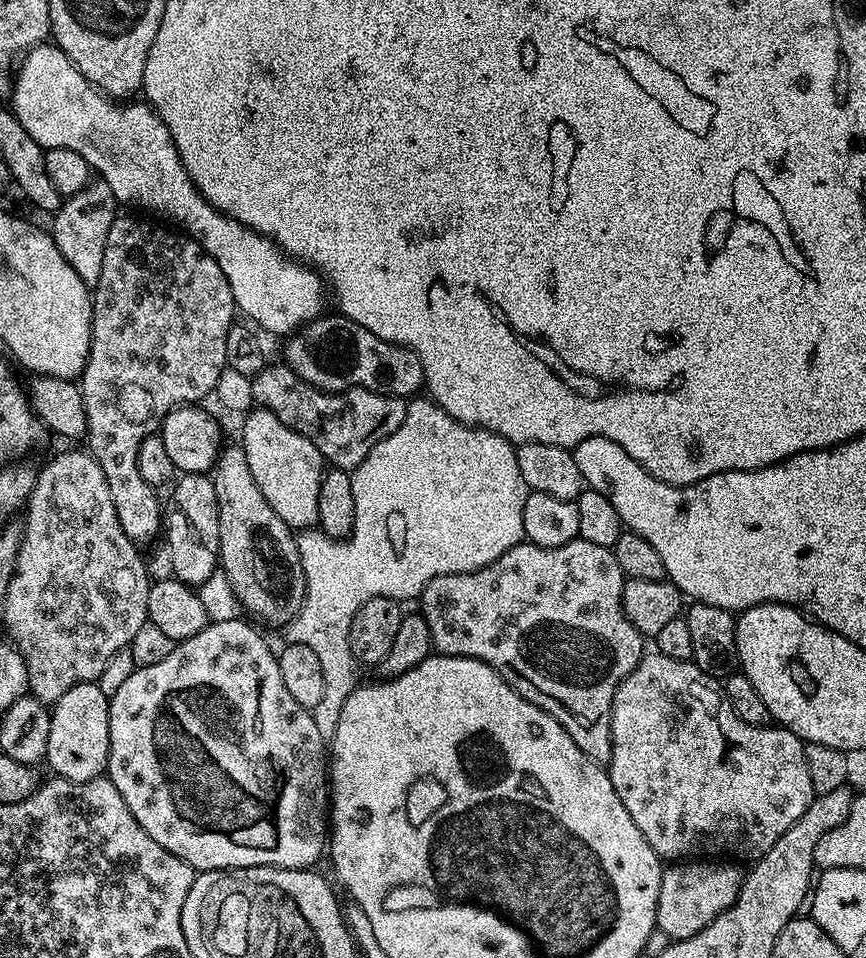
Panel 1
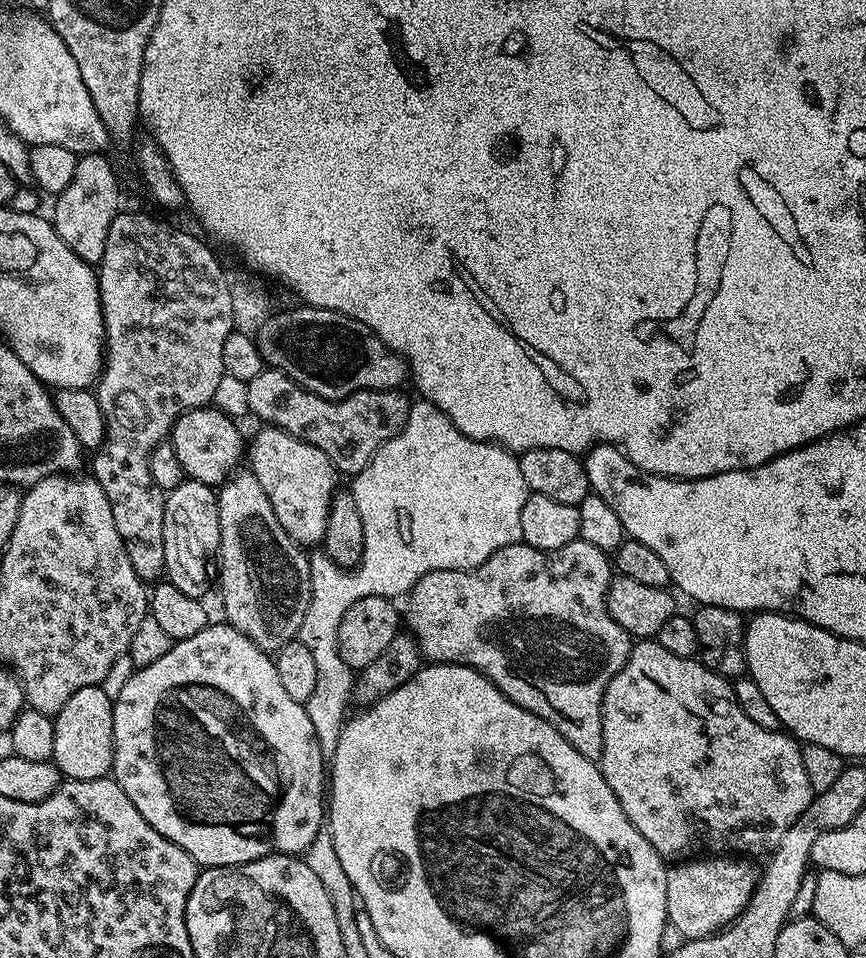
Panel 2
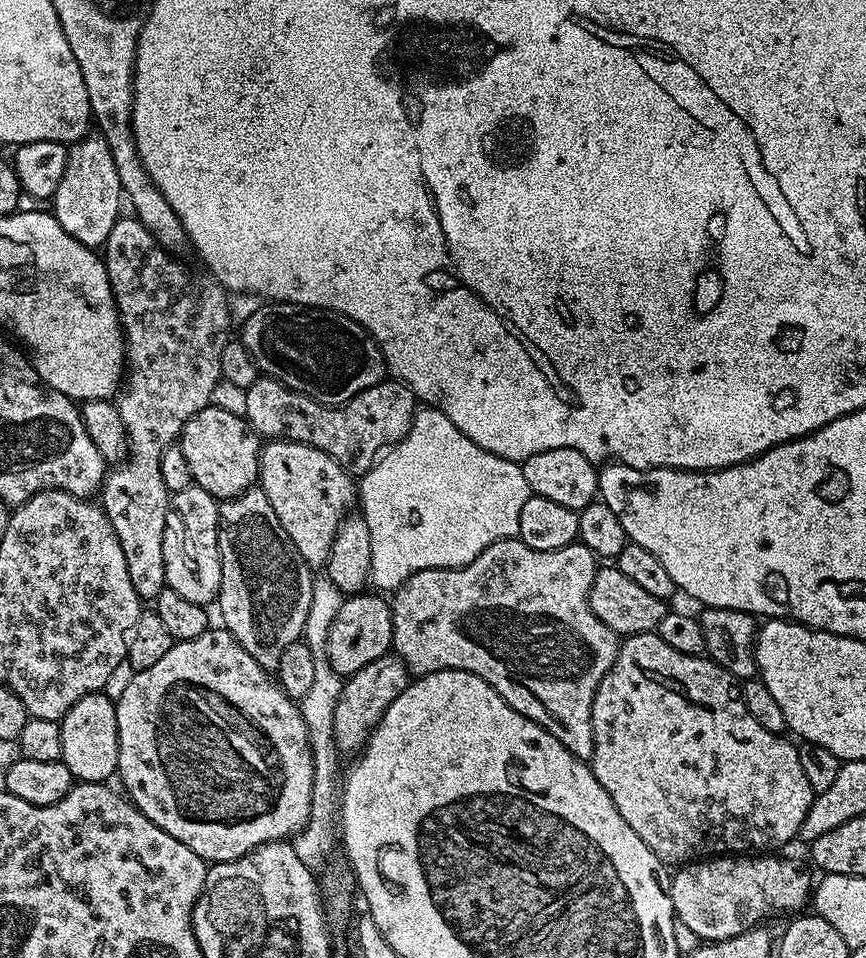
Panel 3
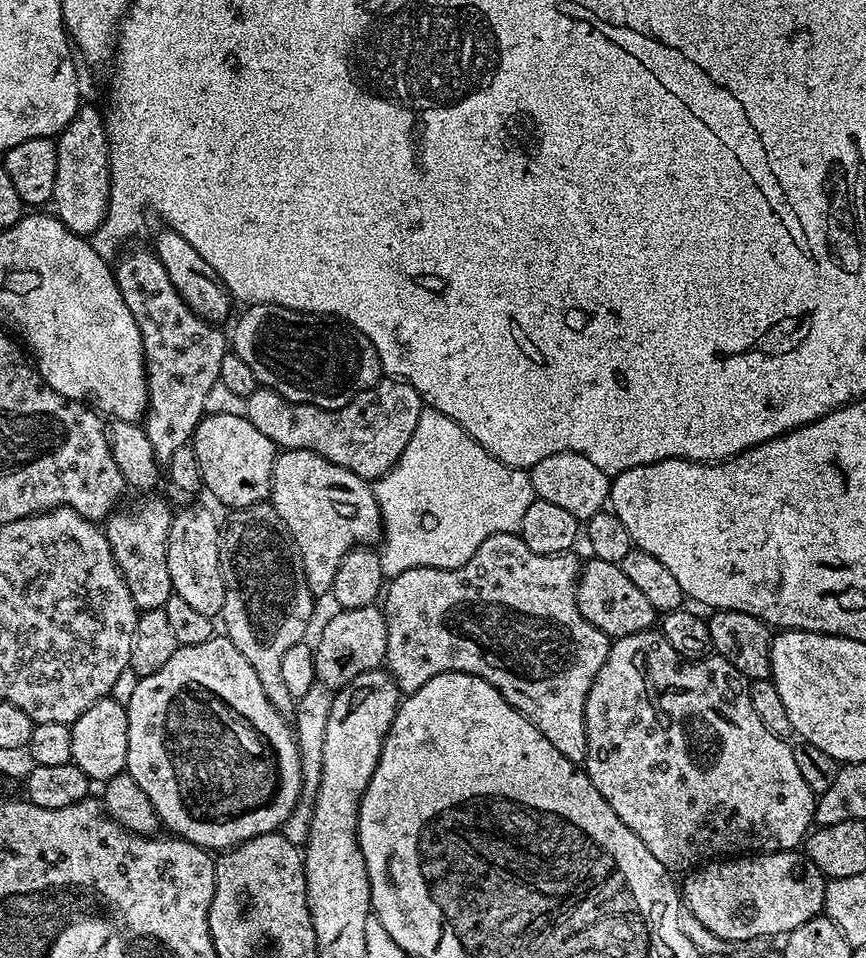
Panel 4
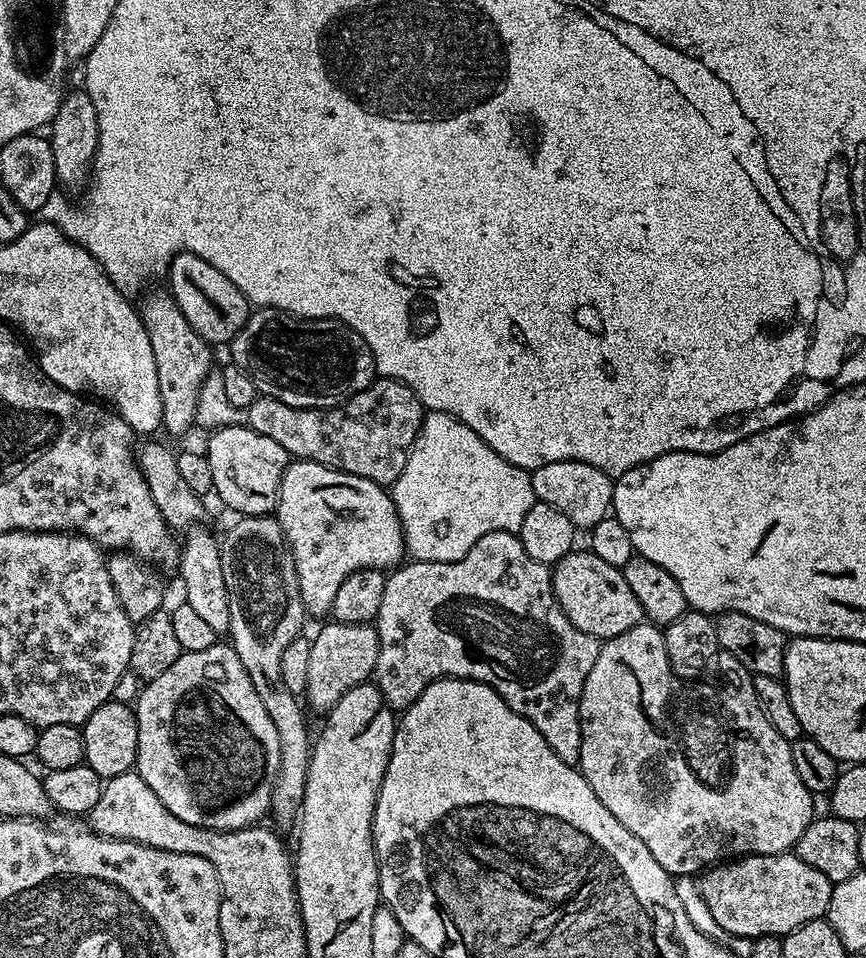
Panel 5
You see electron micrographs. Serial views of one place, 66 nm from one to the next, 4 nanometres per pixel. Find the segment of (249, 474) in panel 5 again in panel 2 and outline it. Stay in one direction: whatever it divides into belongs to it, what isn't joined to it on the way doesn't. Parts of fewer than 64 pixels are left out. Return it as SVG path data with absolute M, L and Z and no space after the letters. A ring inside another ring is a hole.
M215 406L195 408L177 418L170 439L187 479L219 486L241 467L246 456L246 436L244 440L236 424L239 423L233 417Z

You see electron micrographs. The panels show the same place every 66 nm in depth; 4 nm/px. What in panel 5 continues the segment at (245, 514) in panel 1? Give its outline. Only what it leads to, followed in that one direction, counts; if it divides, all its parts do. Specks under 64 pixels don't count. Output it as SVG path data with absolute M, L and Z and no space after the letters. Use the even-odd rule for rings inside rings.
M275 515L240 516L237 521L237 524L225 534L224 540L222 536L219 541L222 578L226 578L226 590L230 598L230 626L227 635L242 666L246 666L246 674L250 674L250 683L254 685L258 699L262 706L266 706L266 714L270 714L270 722L274 722L274 730L278 730L280 769L272 791L270 816L280 824L288 824L291 820L293 823L300 815L306 790L308 759L312 756L313 745L310 736L308 740L308 722L304 718L305 705L297 696L290 694L290 689L282 679L282 653L286 651L286 646L290 646L290 642L294 642L296 637L305 631L306 613L302 594L298 590L298 570L294 566L292 551L288 549L284 531L276 521Z

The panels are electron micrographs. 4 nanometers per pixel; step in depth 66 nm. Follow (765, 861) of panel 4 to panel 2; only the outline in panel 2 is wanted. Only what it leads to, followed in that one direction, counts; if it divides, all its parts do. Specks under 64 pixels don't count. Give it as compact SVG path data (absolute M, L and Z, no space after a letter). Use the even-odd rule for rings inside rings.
M716 854L711 858L692 858L669 867L664 882L667 923L680 931L685 940L701 940L738 919L750 902L758 879L758 868L744 860L747 859Z

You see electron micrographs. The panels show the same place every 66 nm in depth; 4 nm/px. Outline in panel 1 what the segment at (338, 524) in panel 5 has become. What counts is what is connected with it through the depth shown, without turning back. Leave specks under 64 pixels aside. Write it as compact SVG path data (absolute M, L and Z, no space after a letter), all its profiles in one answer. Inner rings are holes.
M259 406L253 407L252 411L243 417L244 420L244 440L242 447L246 454L246 463L250 466L250 474L254 474L254 482L258 482L258 490L262 490L262 495L266 497L266 502L270 502L270 510L282 518L288 527L293 530L308 530L318 521L318 494L320 493L320 483L326 471L326 461L323 454L310 442L310 438L302 438L286 422L278 422L270 410Z

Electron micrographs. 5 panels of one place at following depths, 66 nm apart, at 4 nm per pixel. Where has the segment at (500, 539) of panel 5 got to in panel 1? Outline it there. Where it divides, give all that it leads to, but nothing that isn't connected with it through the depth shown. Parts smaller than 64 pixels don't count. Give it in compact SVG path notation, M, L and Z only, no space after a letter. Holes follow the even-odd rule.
M579 538L566 542L566 546L557 548L543 548L537 544L521 542L515 544L510 550L506 550L506 554L502 554L484 568L434 578L426 585L423 594L418 597L418 605L420 604L418 608L429 626L432 647L441 657L479 660L483 667L493 668L496 675L502 677L504 682L512 687L512 691L520 695L520 699L525 700L531 707L540 708L544 711L545 716L559 724L568 739L576 743L578 750L582 750L584 757L593 764L607 766L612 757L610 722L612 721L612 703L616 688L636 669L638 662L646 654L645 637L641 636L639 630L632 625L630 618L626 618L622 606L625 579L624 571L616 561L616 555L611 548L606 546L594 546L594 542L586 542Z

